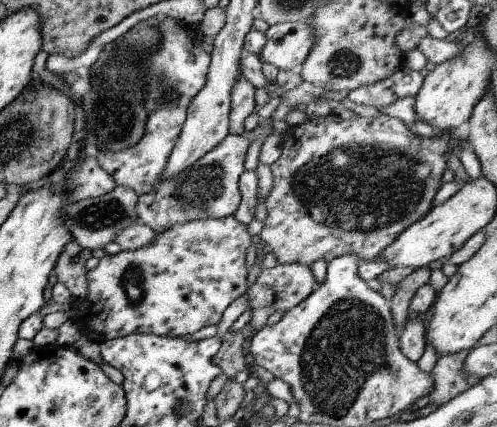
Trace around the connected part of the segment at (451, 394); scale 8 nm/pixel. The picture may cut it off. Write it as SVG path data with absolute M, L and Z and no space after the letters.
M469 350L437 356L430 372L434 381L434 390L431 390L427 397L417 400L408 410L416 410L427 404L432 404L437 408L478 383L481 379L467 377L462 372L463 360L467 354L469 354Z

